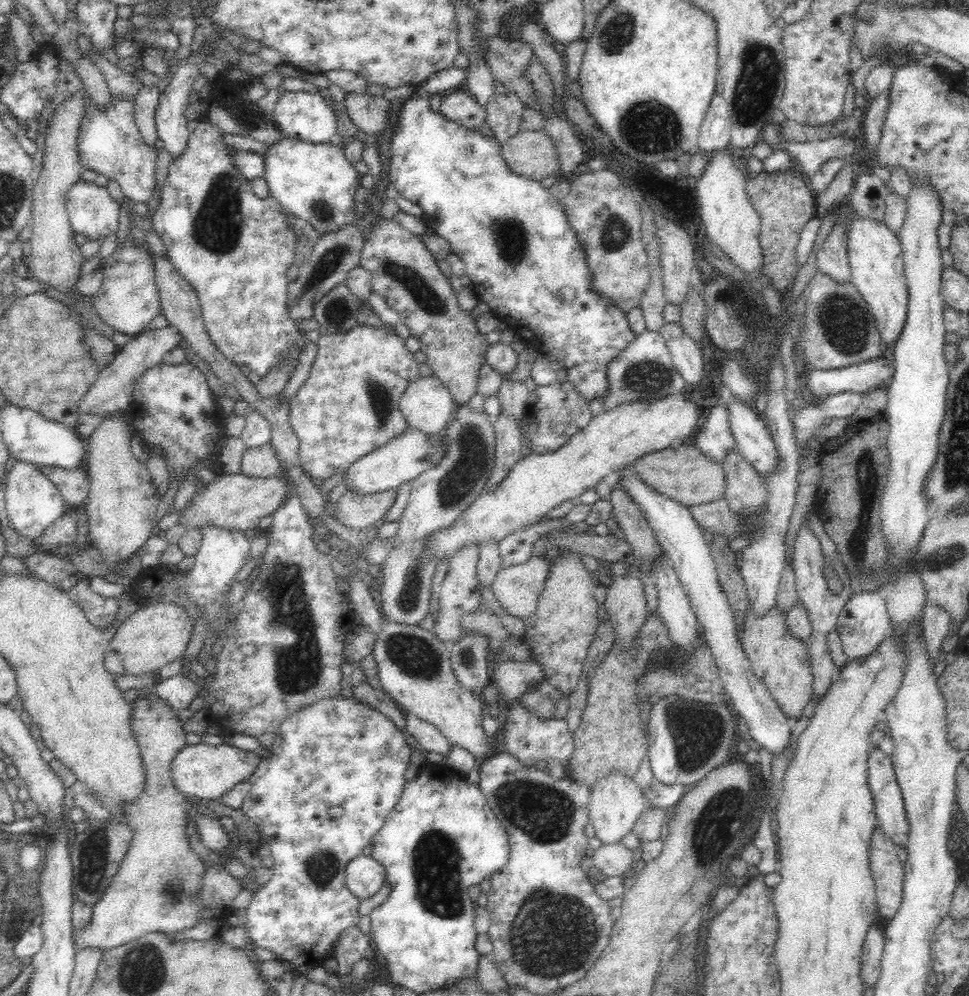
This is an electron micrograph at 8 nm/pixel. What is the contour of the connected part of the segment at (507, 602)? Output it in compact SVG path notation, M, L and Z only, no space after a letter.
M533 554L522 564L498 570L490 588L508 614L525 619L536 610L550 570L549 556Z

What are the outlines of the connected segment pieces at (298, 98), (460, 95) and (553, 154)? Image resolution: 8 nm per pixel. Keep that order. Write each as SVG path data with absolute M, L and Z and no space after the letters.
M284 91L273 108L273 118L277 126L292 137L304 142L325 143L337 133L337 118L325 96L303 91Z
M456 89L443 94L438 111L444 118L474 131L487 122L486 109L467 91Z
M543 129L518 131L500 145L502 158L516 174L537 181L558 176L557 150L552 137Z

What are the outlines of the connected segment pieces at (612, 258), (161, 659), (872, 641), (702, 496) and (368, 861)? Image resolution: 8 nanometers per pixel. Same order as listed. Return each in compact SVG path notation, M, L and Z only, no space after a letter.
M598 170L575 176L570 192L561 200L568 222L574 228L593 273L591 289L613 300L624 314L641 306L642 294L650 282L649 257L642 240L642 196L634 196L624 188L618 174L612 170Z
M174 601L148 603L140 607L122 622L108 643L104 654L106 670L115 677L121 674L144 676L157 673L165 664L183 656L195 622L186 607Z
M880 592L852 594L850 600L844 604L835 628L843 646L843 654L848 660L859 660L870 656L878 648L878 644L886 638L891 628L885 600L881 597Z
M684 442L677 449L670 447L645 454L634 462L637 475L660 494L691 508L694 505L712 502L725 492L725 472L720 462L708 460L694 442Z
M358 855L351 858L346 864L346 887L361 901L372 898L387 882L387 873L384 866L376 859Z

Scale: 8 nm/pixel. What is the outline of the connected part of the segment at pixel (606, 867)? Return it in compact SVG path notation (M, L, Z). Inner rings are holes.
M621 842L601 845L592 855L593 866L598 868L604 876L624 877L624 873L632 864L633 851L626 848Z

